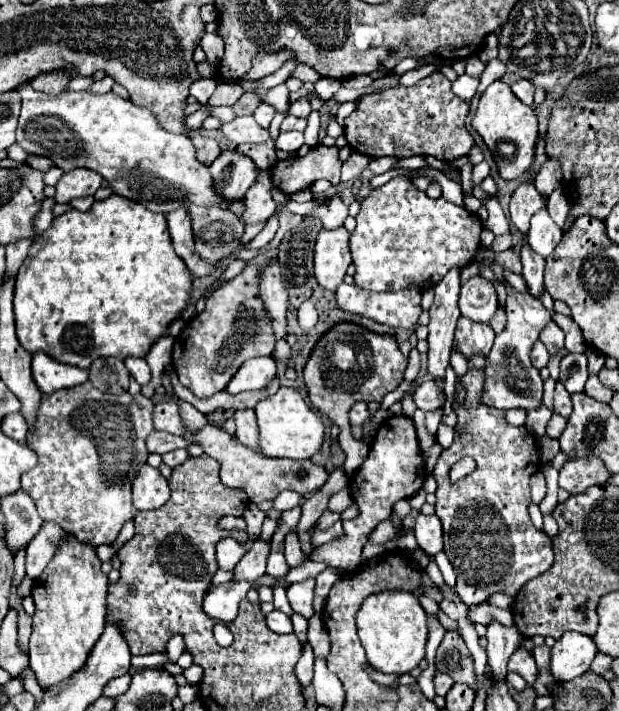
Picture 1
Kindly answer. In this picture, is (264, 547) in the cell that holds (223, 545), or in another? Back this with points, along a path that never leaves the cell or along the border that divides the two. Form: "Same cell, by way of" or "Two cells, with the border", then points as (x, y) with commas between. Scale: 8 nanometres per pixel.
Two cells, with the border (234, 571), (236, 564), (254, 546), (256, 540)

